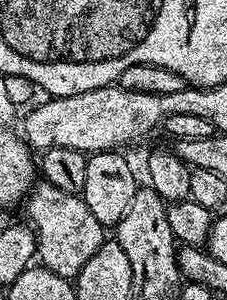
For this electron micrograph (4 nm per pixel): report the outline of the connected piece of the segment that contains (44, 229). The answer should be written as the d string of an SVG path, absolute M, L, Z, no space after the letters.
M45 180L39 181L29 191L25 202L26 214L31 218L27 219L32 223L38 241L37 257L41 265L56 272L56 276L64 276L71 280L77 278L80 268L88 264L96 248L100 248L102 243L107 241L108 234L100 220L92 216L88 204L84 204L79 195L60 192L60 188Z

